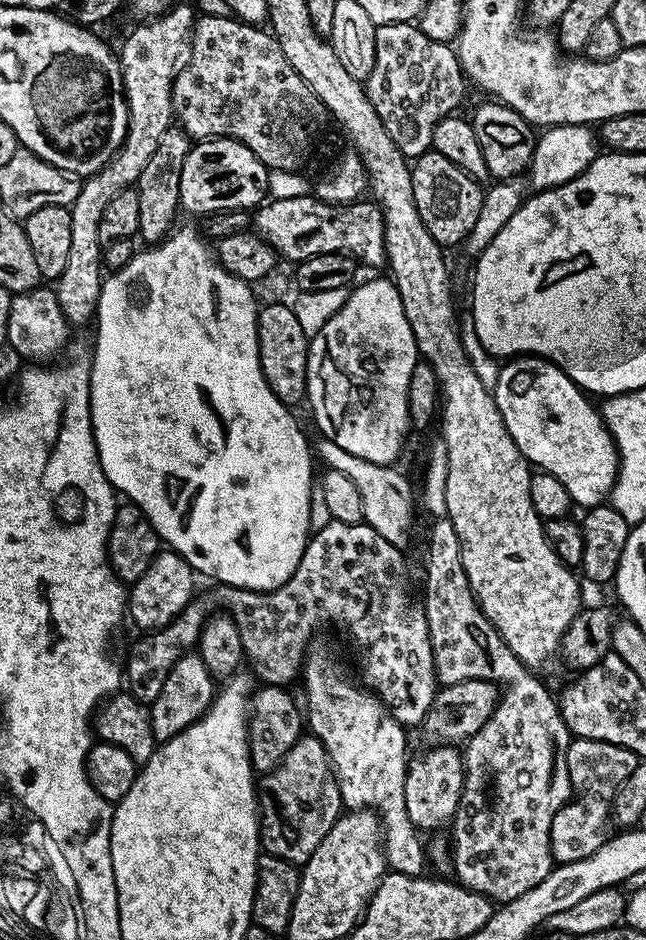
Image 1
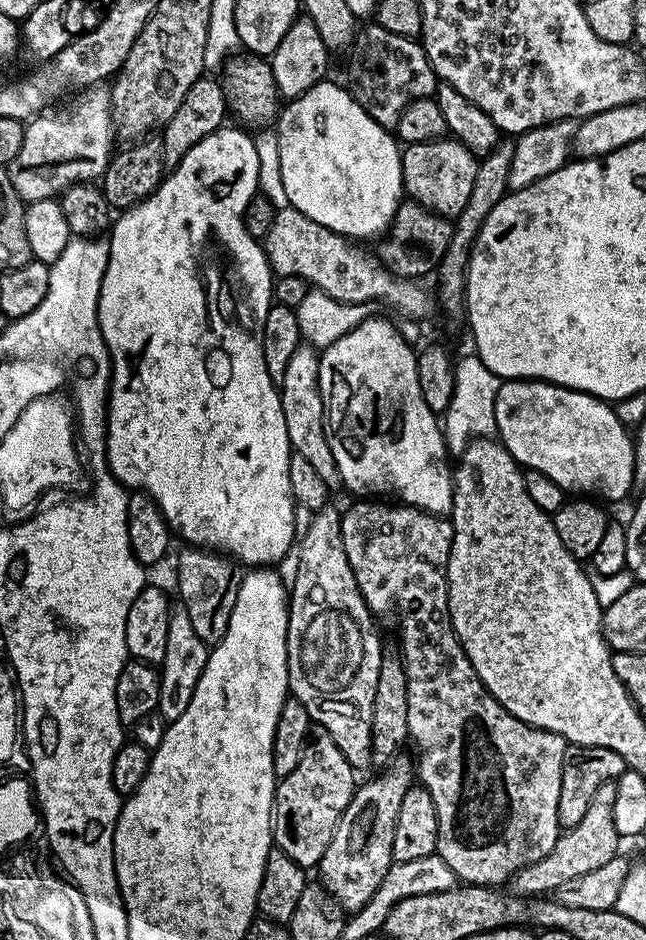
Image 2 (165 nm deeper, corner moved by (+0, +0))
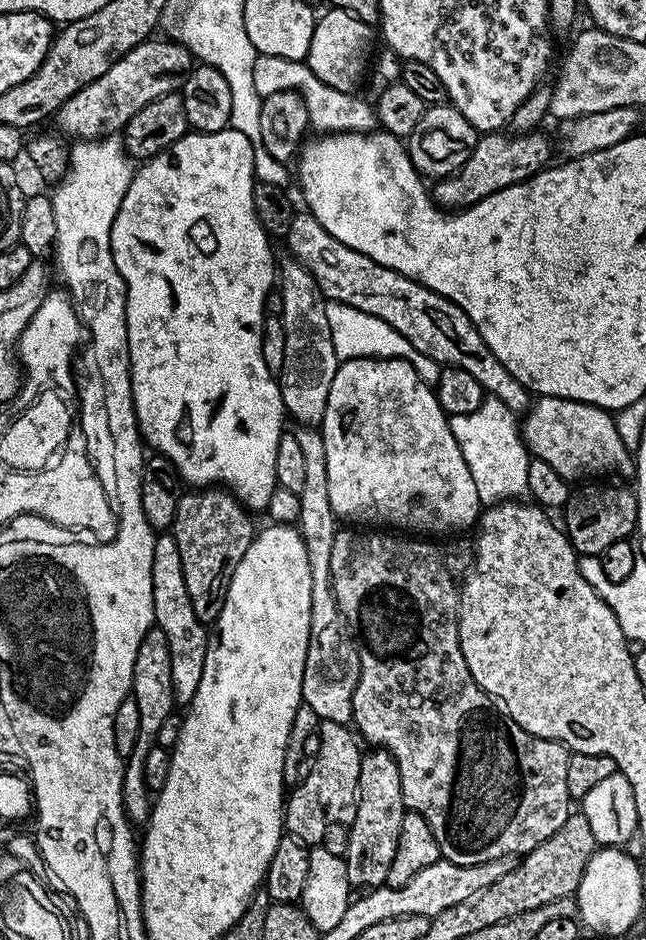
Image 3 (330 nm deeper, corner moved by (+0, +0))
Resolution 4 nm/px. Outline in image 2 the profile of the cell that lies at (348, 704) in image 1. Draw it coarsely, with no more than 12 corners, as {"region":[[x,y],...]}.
{"region":[[312,513],[288,601],[288,690],[353,769],[372,764],[382,639]]}

